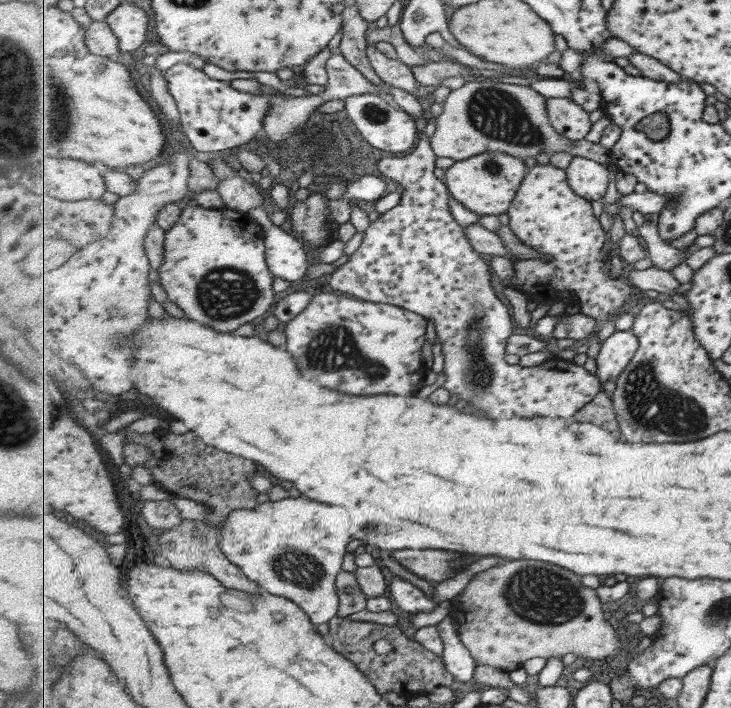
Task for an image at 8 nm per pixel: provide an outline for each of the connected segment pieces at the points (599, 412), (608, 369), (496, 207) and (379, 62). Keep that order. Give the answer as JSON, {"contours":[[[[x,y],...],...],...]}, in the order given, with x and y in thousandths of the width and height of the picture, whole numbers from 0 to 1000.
{"contours":[[[[825,551],[804,573],[789,582],[785,590],[792,597],[821,600],[828,609],[836,610],[841,620],[852,620],[848,593],[837,561],[833,562]]],[[[841,468],[822,489],[815,530],[824,542],[844,538],[876,493],[874,476],[865,468]]],[[[677,213],[653,219],[639,226],[624,227],[609,240],[606,253],[618,280],[625,281],[642,297],[657,304],[681,304],[695,299],[722,242],[715,223]]],[[[513,62],[503,64],[501,78],[512,100],[528,119],[570,134],[575,117],[569,113],[562,93],[546,82],[527,79]]]]}

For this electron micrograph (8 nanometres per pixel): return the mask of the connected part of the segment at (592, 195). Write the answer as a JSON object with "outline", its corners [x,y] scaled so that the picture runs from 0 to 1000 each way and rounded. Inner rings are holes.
{"outline":[[[789,220],[773,240],[778,260],[792,275],[806,282],[825,282],[833,266],[830,233],[817,226]]]}

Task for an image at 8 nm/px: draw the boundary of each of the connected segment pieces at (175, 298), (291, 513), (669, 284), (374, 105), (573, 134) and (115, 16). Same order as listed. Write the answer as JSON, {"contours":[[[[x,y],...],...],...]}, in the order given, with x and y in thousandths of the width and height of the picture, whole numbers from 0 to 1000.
{"contours":[[[[261,282],[253,285],[248,308],[245,308],[234,325],[226,328],[223,369],[215,383],[218,386],[218,400],[226,412],[228,412],[231,425],[242,429],[248,438],[253,438],[253,444],[256,444],[259,449],[264,449],[264,452],[275,458],[283,458],[300,469],[319,469],[324,466],[324,463],[330,463],[335,456],[349,456],[353,459],[357,451],[361,449],[363,442],[371,438],[371,432],[373,432],[373,427],[376,427],[378,421],[376,412],[373,412],[375,387],[367,377],[361,331],[363,328],[358,319],[343,309],[337,299],[327,299],[313,294],[278,294]]],[[[394,701],[382,708],[367,706],[346,720],[320,720],[300,749],[301,771],[309,787],[360,833],[409,853],[421,866],[430,883],[450,880],[462,867],[465,842],[460,822],[469,802],[475,771],[483,760],[477,723],[472,718],[439,712],[417,701]]],[[[896,376],[878,381],[866,380],[865,383],[859,384],[859,393],[860,400],[863,400],[863,403],[871,404],[871,410],[874,410],[877,415],[882,411],[896,411],[904,415],[922,417],[925,415],[923,410],[929,407],[929,403],[934,401],[926,397],[921,381],[904,381]]],[[[508,131],[476,136],[471,144],[472,155],[497,192],[497,198],[512,209],[538,216],[557,215],[570,201],[572,185],[566,165],[549,154],[540,144]]],[[[747,138],[747,151],[755,177],[781,198],[798,198],[806,191],[811,174],[806,158],[780,138]]],[[[183,4],[166,6],[149,20],[145,28],[160,49],[164,69],[172,78],[193,68],[201,59],[204,20],[201,14],[185,8]]]]}

